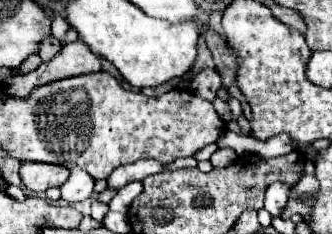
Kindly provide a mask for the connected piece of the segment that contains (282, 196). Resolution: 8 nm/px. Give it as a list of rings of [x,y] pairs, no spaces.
[[[279,182],[271,184],[265,192],[265,210],[271,216],[281,216],[283,208],[287,206],[291,190],[293,190],[293,184],[279,184]]]

